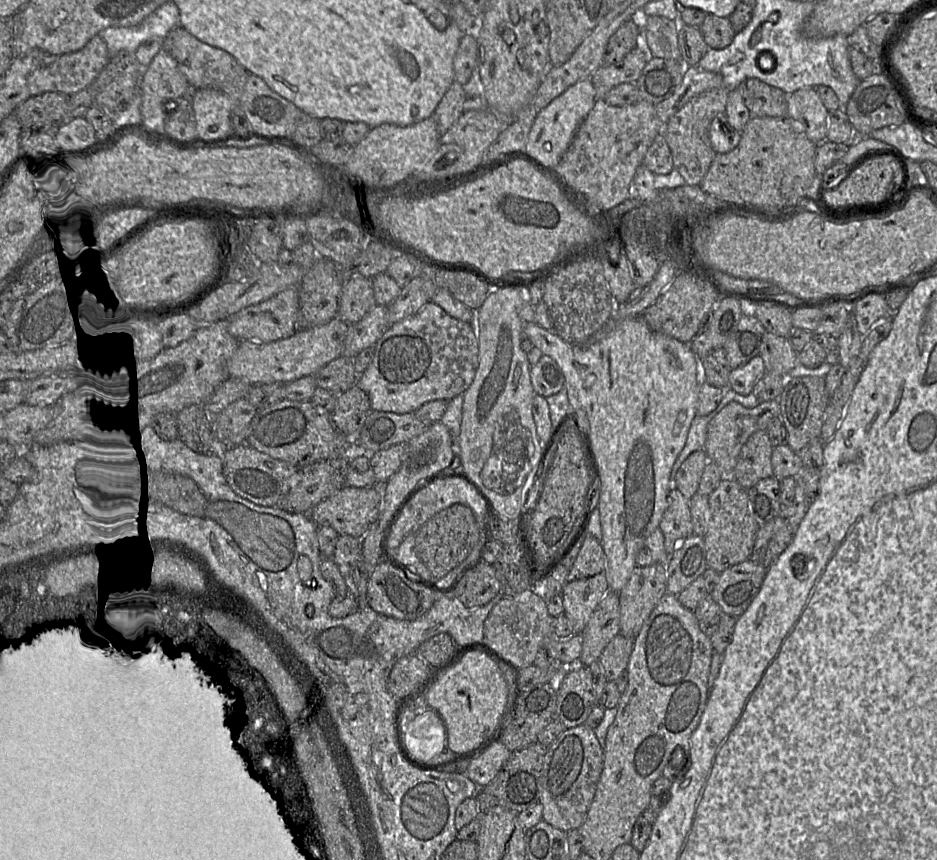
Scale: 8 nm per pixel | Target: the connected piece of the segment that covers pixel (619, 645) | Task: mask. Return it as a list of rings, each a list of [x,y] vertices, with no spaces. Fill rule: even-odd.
[[[620,633],[604,648],[599,661],[607,681],[616,681],[626,672],[633,648],[634,638],[627,638]]]

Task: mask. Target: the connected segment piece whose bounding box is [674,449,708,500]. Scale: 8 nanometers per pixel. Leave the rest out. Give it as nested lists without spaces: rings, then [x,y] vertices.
[[[701,449],[691,453],[681,464],[674,480],[674,487],[688,500],[698,492],[707,462],[707,454]]]

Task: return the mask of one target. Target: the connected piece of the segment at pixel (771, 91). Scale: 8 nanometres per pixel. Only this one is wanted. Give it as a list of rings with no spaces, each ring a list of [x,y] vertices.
[[[756,78],[742,82],[738,90],[751,117],[787,117],[787,94]]]

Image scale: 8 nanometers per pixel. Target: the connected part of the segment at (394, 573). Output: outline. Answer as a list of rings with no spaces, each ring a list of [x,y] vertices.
[[[382,560],[372,568],[367,589],[368,604],[374,611],[399,620],[415,620],[425,614],[435,602],[436,593],[441,594],[433,585],[420,582]]]

